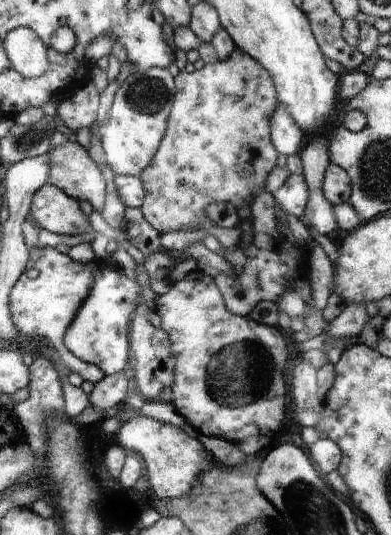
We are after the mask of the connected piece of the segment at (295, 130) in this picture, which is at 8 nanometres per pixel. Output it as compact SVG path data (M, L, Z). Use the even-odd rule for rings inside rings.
M285 106L277 109L271 120L271 137L273 146L280 154L288 157L299 152L299 144L301 144L304 133L300 124Z

